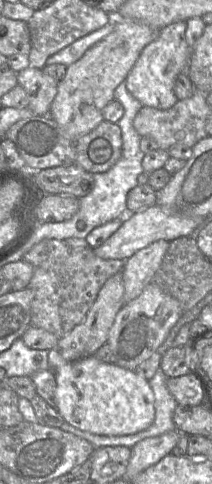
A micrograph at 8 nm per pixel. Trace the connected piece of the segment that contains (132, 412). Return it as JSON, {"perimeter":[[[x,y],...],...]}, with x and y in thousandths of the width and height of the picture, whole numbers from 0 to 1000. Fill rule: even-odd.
{"perimeter":[[[443,733],[316,748],[241,762],[259,771],[259,841],[307,872],[439,897],[575,901],[703,884],[731,866],[726,812],[703,789],[627,764],[547,752],[495,750]]]}

